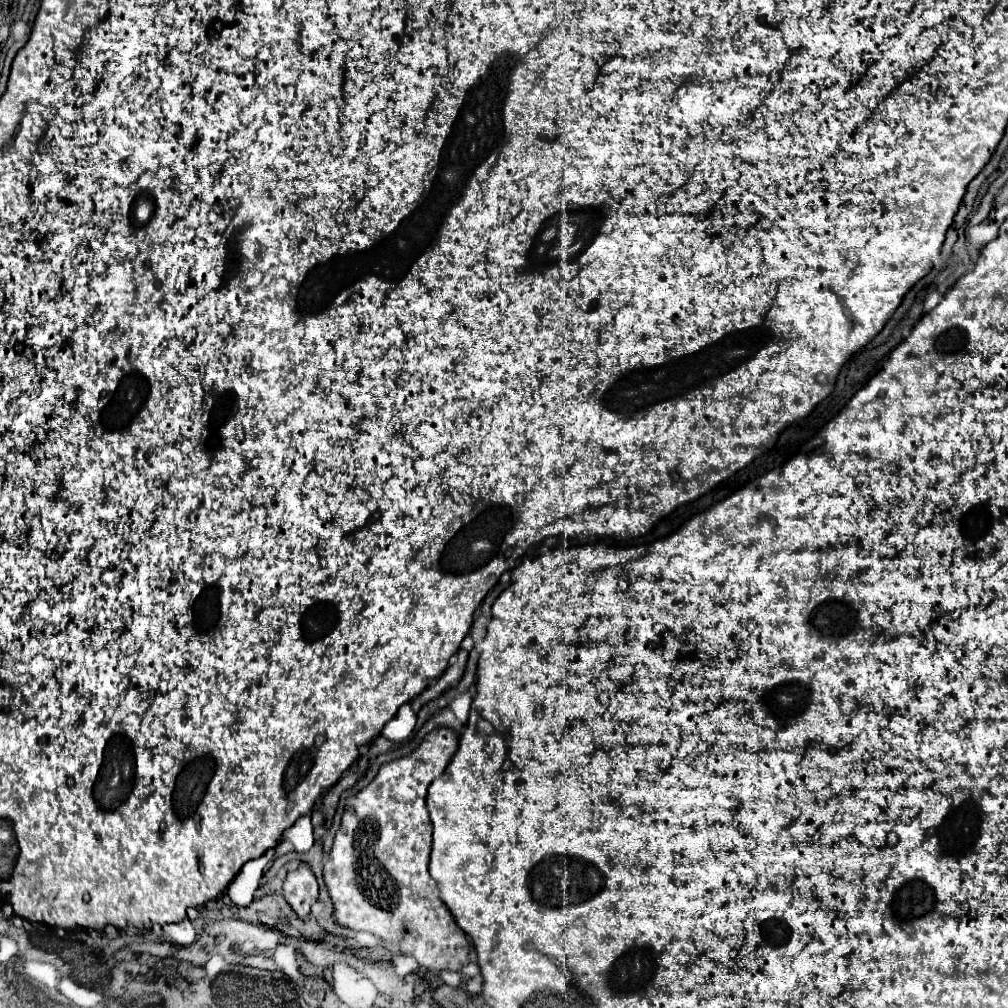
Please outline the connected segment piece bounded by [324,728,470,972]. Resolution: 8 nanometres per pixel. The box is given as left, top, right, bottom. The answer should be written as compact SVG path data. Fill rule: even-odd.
M448 728L430 732L424 742L406 758L384 764L376 778L354 798L346 800L342 826L336 832L334 846L324 864L324 884L334 904L334 920L354 932L376 934L382 942L398 946L402 956L412 956L424 970L456 972L468 964L468 936L456 926L448 908L440 900L440 890L428 872L430 858L430 820L426 810L426 790L438 778L458 748L456 734Z

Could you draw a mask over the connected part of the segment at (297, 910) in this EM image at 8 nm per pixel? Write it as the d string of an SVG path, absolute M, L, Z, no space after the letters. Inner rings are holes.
M300 864L298 868L290 870L284 880L282 890L284 890L284 898L290 904L290 908L294 910L294 914L300 920L308 920L310 906L318 898L318 884L316 884L312 870L306 864Z

